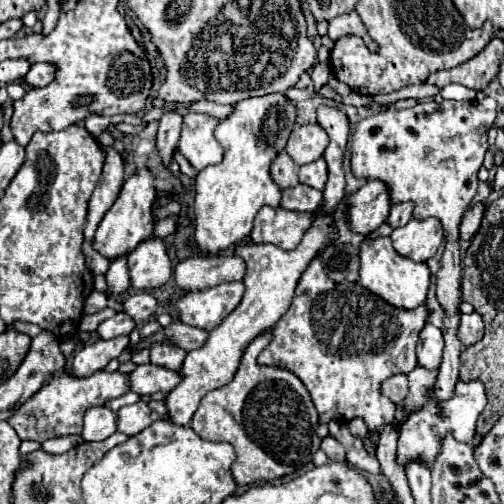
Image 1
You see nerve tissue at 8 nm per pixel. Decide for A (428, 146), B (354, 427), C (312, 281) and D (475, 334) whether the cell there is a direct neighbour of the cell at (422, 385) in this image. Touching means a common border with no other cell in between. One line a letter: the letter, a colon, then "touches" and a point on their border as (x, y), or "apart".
A: touches (436, 378)
B: apart
C: touches (394, 414)
D: apart

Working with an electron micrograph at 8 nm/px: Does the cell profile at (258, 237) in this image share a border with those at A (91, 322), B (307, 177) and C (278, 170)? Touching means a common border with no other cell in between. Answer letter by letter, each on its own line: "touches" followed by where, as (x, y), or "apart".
A: apart
B: apart
C: apart

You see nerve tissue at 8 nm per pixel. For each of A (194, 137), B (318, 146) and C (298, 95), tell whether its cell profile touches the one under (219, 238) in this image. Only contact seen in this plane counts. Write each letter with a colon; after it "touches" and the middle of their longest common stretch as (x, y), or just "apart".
A: touches (219, 144)
B: touches (288, 137)
C: touches (288, 98)

